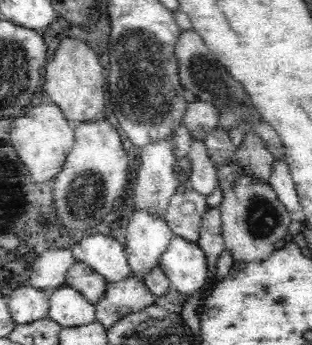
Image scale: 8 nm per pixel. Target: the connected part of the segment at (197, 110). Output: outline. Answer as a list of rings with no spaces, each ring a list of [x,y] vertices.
[[[197,100],[187,106],[183,123],[193,139],[204,141],[208,133],[212,133],[212,130],[219,127],[219,115],[216,106]]]

